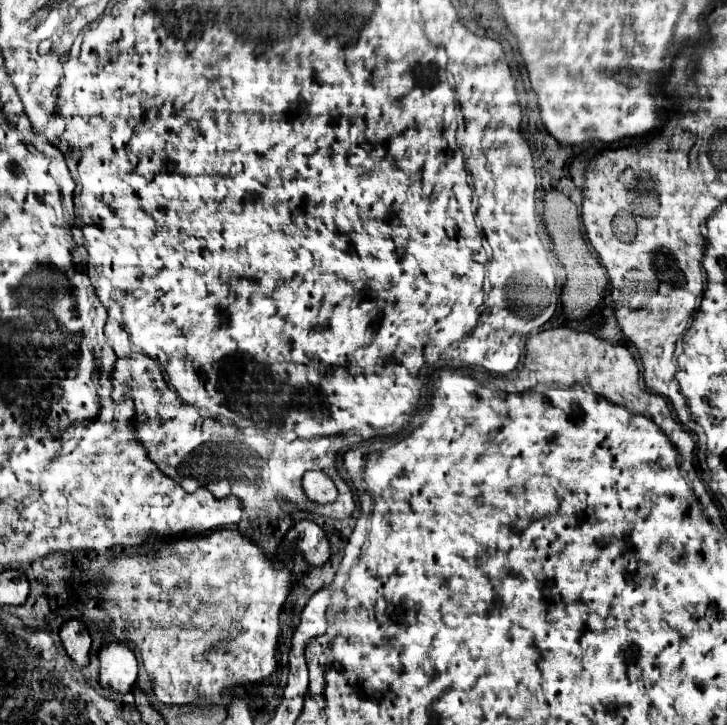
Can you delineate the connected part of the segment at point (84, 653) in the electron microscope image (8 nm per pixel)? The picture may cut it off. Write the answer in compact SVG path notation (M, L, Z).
M78 618L66 620L60 628L60 638L62 638L62 644L64 644L68 656L78 666L86 666L88 664L88 650L90 650L92 640L90 640L88 628L84 626L84 622L78 620Z

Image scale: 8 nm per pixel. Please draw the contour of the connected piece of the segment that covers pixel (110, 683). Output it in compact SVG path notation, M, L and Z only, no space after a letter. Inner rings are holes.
M104 642L98 650L98 660L102 686L114 688L122 694L132 690L138 674L138 660L128 644Z

